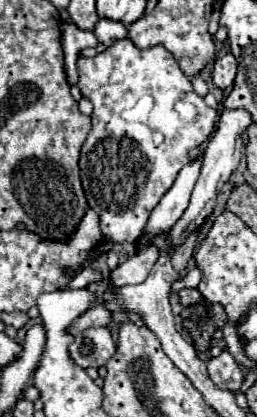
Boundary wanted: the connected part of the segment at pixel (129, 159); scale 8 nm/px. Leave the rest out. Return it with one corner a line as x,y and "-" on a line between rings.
121,39
95,57
79,57
77,69
77,85
93,103
93,127
81,147
79,159
85,199
99,215
101,233
107,241
135,243
159,199
171,189
181,167
189,163
189,151
213,135
217,109
207,107
203,97
193,91
191,81
163,45
137,49
131,39

